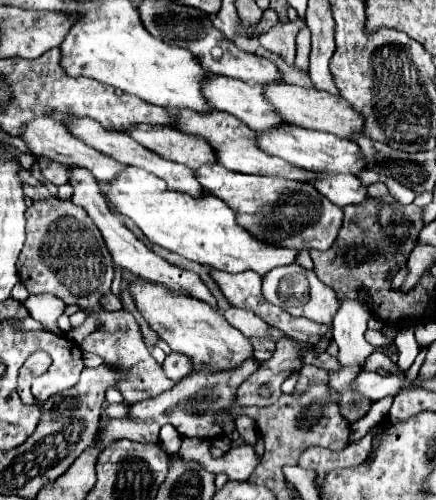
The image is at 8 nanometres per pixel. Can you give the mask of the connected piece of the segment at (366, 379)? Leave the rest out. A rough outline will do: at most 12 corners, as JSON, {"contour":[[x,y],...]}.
{"contour":[[363,372],[353,394],[377,400],[411,382],[405,376]]}

